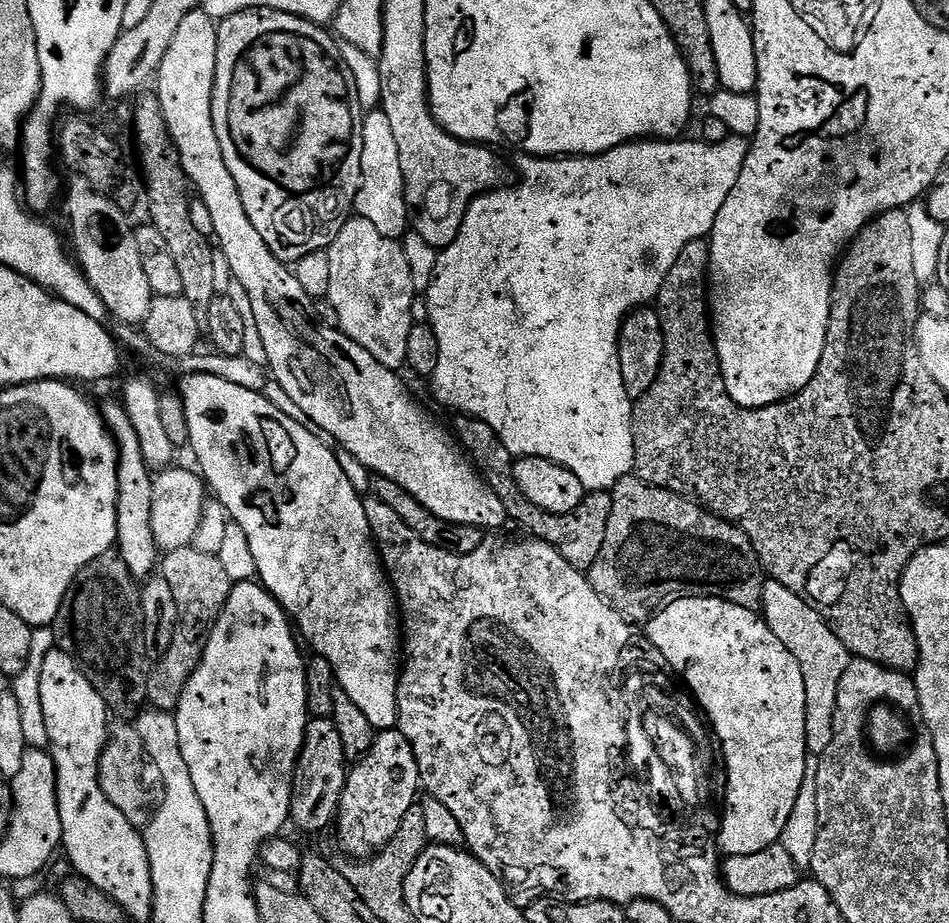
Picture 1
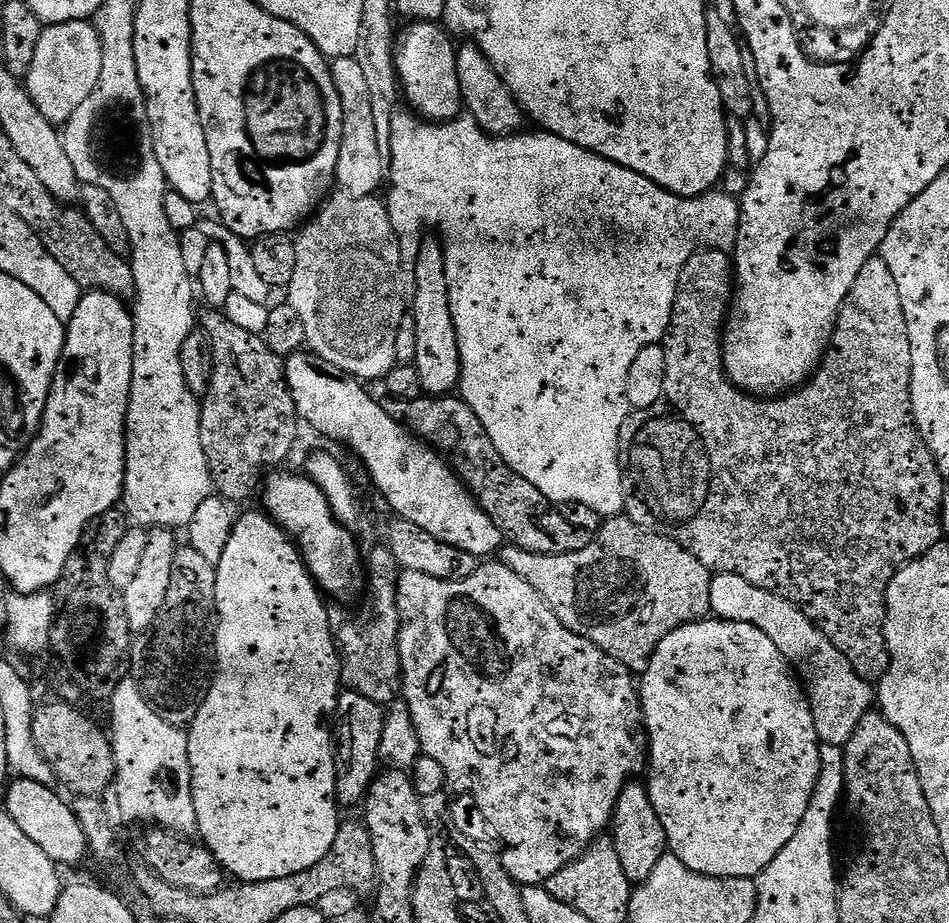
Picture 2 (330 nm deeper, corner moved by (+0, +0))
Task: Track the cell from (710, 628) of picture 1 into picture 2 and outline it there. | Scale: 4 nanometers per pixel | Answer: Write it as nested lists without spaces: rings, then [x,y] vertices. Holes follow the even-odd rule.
[[[705,618],[695,620],[692,624],[681,624],[679,628],[666,634],[662,642],[658,642],[642,673],[638,691],[640,706],[644,710],[644,727],[648,733],[647,755],[650,763],[646,768],[646,787],[658,818],[662,818],[662,826],[666,826],[671,855],[677,856],[683,864],[690,866],[690,870],[698,874],[722,878],[759,877],[760,872],[766,870],[766,866],[770,866],[774,858],[778,858],[782,846],[786,846],[786,842],[794,838],[794,830],[798,830],[798,822],[802,822],[802,814],[806,814],[810,806],[820,769],[821,743],[814,730],[812,707],[808,705],[805,689],[788,661],[784,659],[778,646],[774,646],[774,642],[770,642],[770,638],[762,634],[762,630],[742,622]]]

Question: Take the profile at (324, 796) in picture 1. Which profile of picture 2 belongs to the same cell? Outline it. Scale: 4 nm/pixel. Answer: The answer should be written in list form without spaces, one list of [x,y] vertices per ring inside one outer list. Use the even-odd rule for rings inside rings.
[[[341,691],[334,713],[334,751],[336,754],[336,802],[347,810],[363,805],[381,763],[380,743],[384,729],[385,709],[362,694]]]

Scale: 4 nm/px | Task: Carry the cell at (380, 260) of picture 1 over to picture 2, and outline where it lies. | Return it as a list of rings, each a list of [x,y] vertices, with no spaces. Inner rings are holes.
[[[336,190],[320,205],[315,215],[299,229],[299,232],[300,236],[295,237],[298,262],[294,266],[294,278],[290,278],[286,289],[286,295],[288,295],[286,300],[287,303],[294,306],[294,310],[298,310],[298,315],[302,318],[302,326],[306,326],[307,347],[326,362],[338,366],[338,370],[350,373],[361,382],[369,382],[368,380],[383,381],[384,376],[390,374],[390,370],[397,363],[394,346],[398,339],[398,326],[402,326],[402,318],[410,315],[410,301],[414,287],[414,280],[409,269],[408,272],[404,269],[406,254],[400,248],[399,238],[394,234],[394,226],[390,222],[387,203],[379,195],[352,196],[346,191]]]

